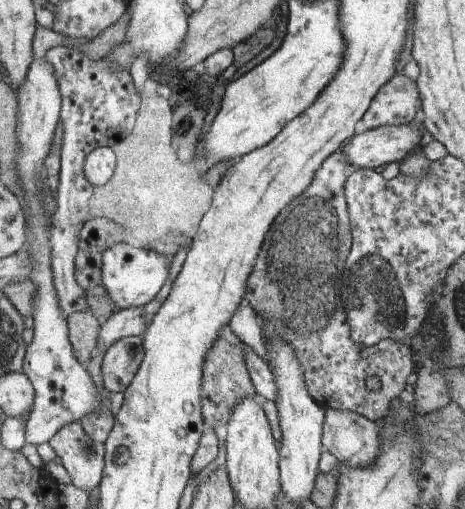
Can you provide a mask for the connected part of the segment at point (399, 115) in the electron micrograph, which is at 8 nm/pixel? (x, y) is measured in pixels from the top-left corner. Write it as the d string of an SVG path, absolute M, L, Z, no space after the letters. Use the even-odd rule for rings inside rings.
M396 74L381 89L372 101L360 130L372 130L390 125L410 124L423 113L423 96L417 80Z

